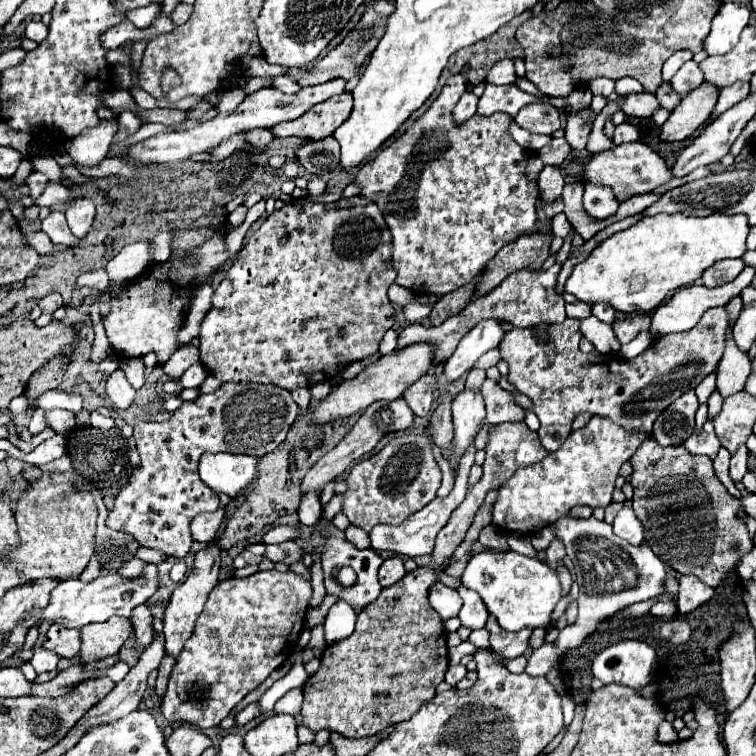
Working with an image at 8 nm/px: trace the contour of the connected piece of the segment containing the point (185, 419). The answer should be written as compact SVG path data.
M224 383L216 393L184 401L168 421L134 425L140 465L134 469L128 485L118 493L106 525L132 535L142 547L182 559L192 545L192 517L220 507L218 495L198 477L200 457L204 453L264 457L286 439L298 411L290 391L278 385Z

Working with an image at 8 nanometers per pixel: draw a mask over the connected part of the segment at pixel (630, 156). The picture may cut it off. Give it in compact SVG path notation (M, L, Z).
M636 141L636 143L624 143L618 147L612 147L610 151L596 153L592 161L584 167L584 177L590 183L612 187L616 199L622 203L634 195L650 193L656 187L668 183L672 179L672 171L666 167L664 159L658 153L654 153L648 145Z

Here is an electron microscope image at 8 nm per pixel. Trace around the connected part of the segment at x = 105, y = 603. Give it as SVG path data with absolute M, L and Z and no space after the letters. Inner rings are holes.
M148 565L148 573L138 579L126 579L126 577L100 577L92 583L84 583L80 579L68 579L58 581L58 585L50 591L50 601L42 609L40 619L32 627L40 627L46 619L48 623L62 625L66 629L80 629L94 621L106 621L112 615L130 617L132 609L136 605L142 605L158 587L158 569L156 565Z

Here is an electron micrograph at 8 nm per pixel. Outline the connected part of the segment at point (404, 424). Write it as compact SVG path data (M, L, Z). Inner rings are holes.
M394 399L394 401L388 401L388 403L386 403L386 401L374 401L374 403L362 413L362 417L356 421L356 425L348 431L348 435L346 435L332 451L328 451L318 463L314 463L314 465L308 469L308 473L306 473L306 477L304 477L302 485L300 485L302 495L312 493L312 491L320 495L322 489L326 487L326 483L330 483L330 481L334 481L336 477L340 477L350 463L358 461L358 459L364 457L366 453L370 453L386 433L404 431L404 429L408 429L408 427L412 425L412 421L414 421L414 413L412 413L412 409L410 409L402 399Z

